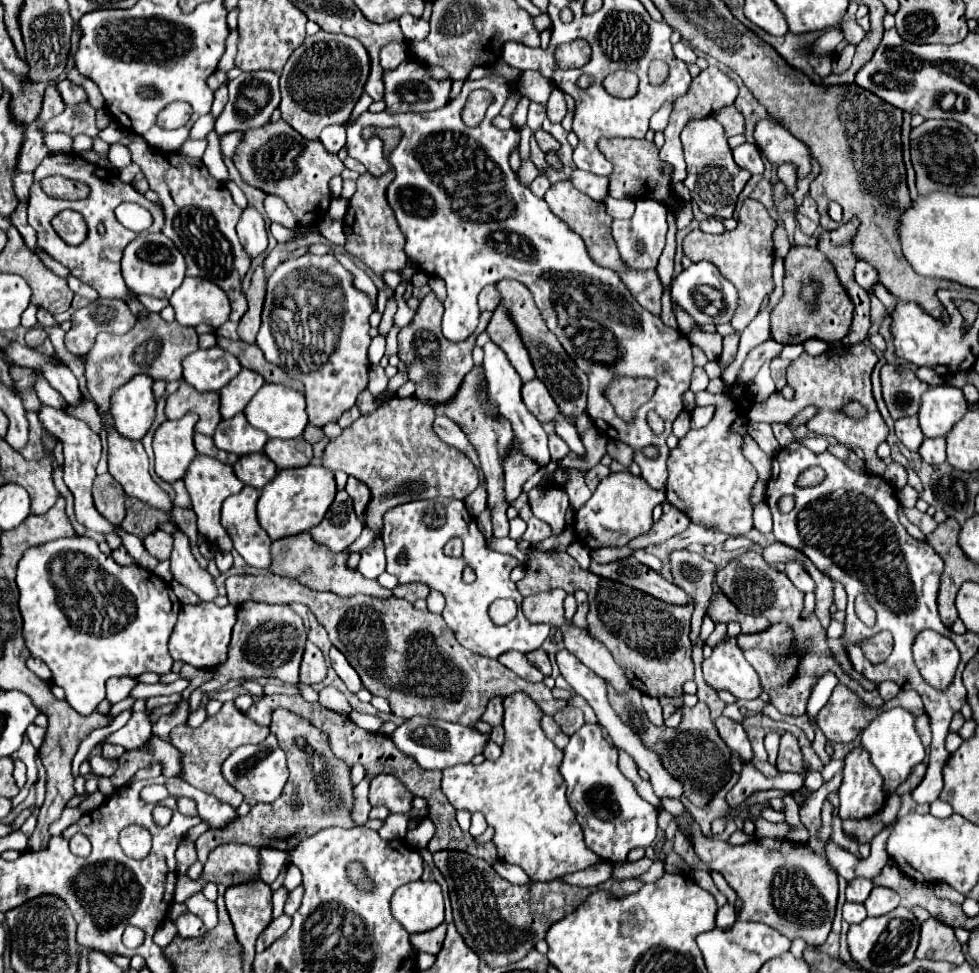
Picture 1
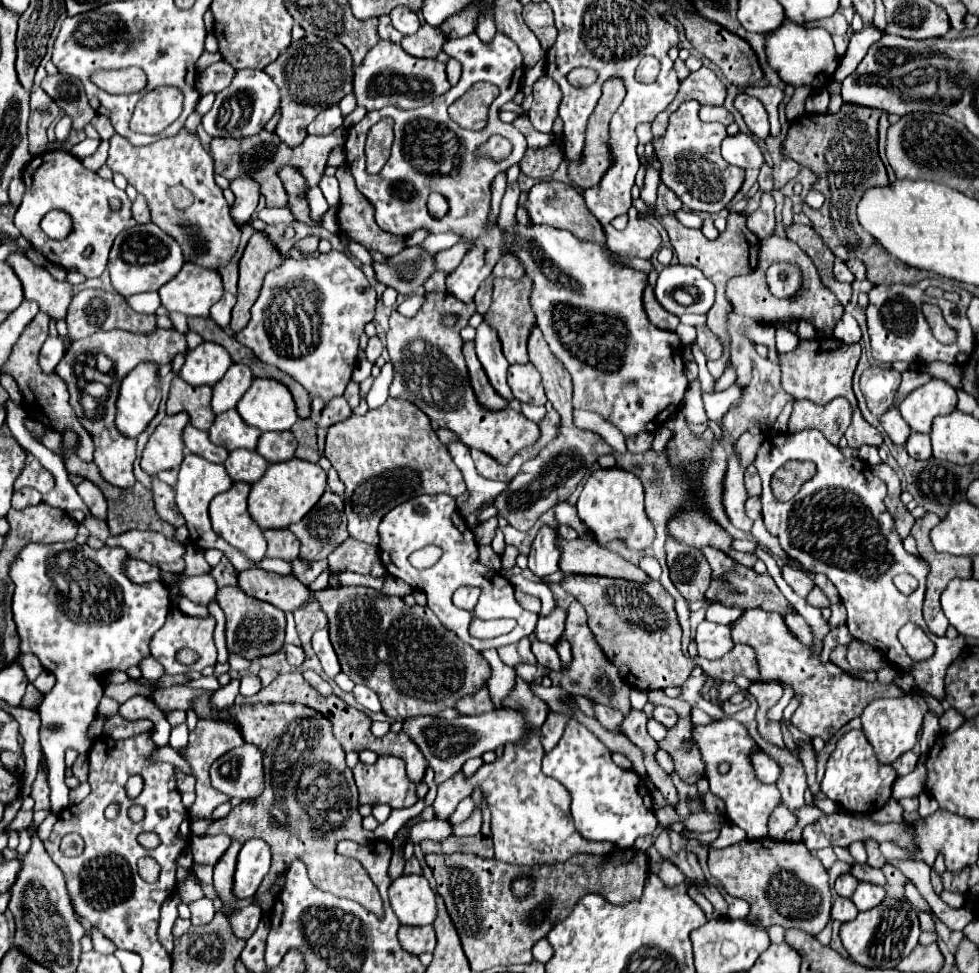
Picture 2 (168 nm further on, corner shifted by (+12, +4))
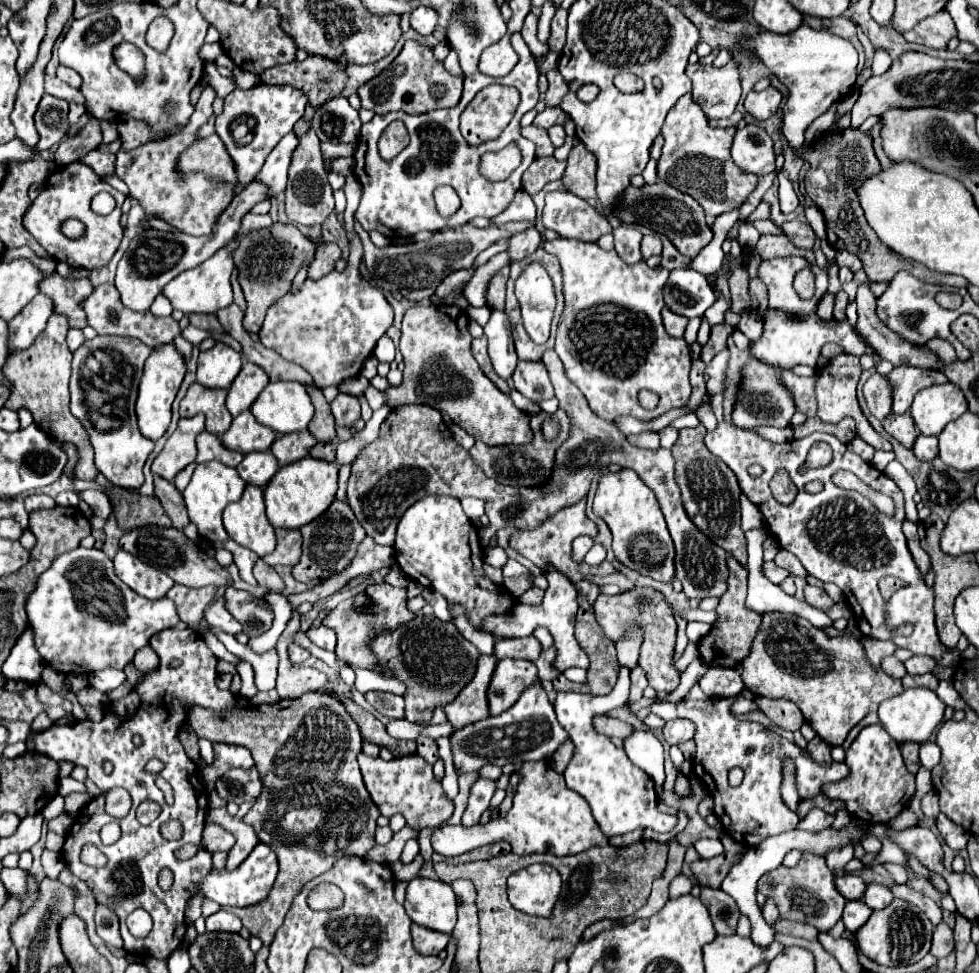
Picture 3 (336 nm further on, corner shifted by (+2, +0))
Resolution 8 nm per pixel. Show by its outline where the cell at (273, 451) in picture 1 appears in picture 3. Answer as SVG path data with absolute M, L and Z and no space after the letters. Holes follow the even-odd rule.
M301 430L301 432L293 432L293 434L281 434L273 442L271 452L279 460L279 466L285 466L285 464L305 458L315 444L317 444L315 436L309 430Z

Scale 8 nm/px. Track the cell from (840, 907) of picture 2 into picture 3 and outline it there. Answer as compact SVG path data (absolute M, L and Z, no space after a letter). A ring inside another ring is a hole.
M855 900L855 902L847 902L845 904L845 910L843 910L843 922L845 922L845 928L855 932L859 930L871 916L871 908L863 902L863 900Z

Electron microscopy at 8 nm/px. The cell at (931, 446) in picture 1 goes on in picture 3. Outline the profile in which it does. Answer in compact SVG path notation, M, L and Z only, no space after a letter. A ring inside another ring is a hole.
M919 436L913 444L913 452L919 460L933 460L937 458L937 436Z

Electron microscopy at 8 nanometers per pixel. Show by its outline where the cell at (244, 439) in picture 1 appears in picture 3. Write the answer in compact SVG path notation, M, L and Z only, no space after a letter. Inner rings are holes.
M245 410L233 418L231 428L223 434L221 440L229 450L249 454L253 450L269 450L275 440L275 432L259 424L251 410Z

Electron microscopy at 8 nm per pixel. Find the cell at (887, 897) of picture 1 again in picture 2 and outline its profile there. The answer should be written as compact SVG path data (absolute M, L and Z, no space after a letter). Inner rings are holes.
M861 882L851 900L853 900L853 904L857 906L859 912L865 912L865 910L871 910L877 904L881 904L883 898L885 898L883 886L877 886L877 884L871 884L871 882Z

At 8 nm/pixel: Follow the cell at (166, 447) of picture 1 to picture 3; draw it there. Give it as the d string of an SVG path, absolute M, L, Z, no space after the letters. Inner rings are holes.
M197 414L193 418L181 418L177 430L167 438L165 448L153 460L153 472L161 478L173 480L187 464L195 462L197 446L195 436L205 430L205 416Z

